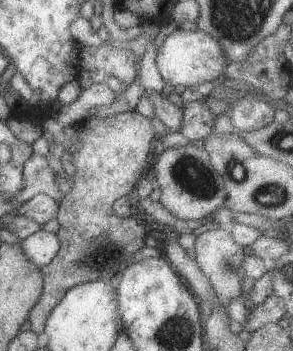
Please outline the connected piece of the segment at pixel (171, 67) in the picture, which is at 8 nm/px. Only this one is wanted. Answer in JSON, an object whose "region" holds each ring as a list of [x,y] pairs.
{"region":[[[169,27],[166,38],[156,47],[154,62],[163,82],[172,86],[196,86],[204,82],[214,82],[225,70],[226,56],[216,38],[201,31],[185,31],[177,27]]]}

